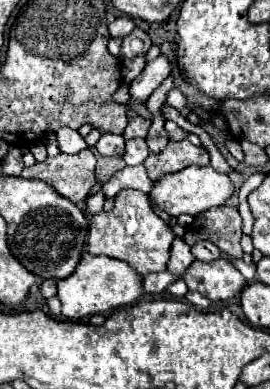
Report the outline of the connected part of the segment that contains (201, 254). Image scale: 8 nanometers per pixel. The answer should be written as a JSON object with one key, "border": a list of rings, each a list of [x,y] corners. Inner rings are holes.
{"border":[[[197,242],[197,246],[193,246],[191,248],[191,252],[193,252],[193,256],[197,258],[197,260],[203,260],[203,262],[211,262],[211,260],[219,260],[219,258],[223,258],[223,260],[233,260],[229,254],[225,254],[225,252],[221,252],[213,242]]]}

